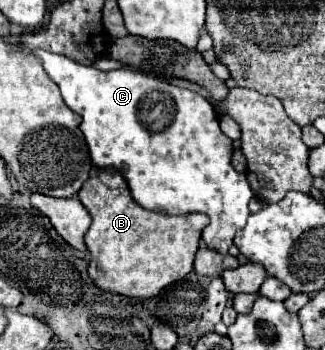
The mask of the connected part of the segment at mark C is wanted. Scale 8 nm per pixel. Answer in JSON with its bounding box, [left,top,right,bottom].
[33,50,253,254]

